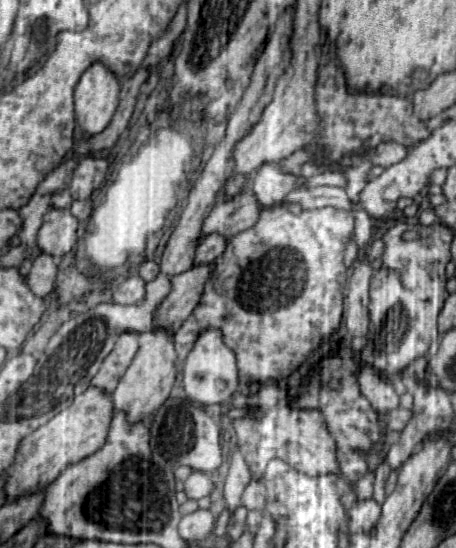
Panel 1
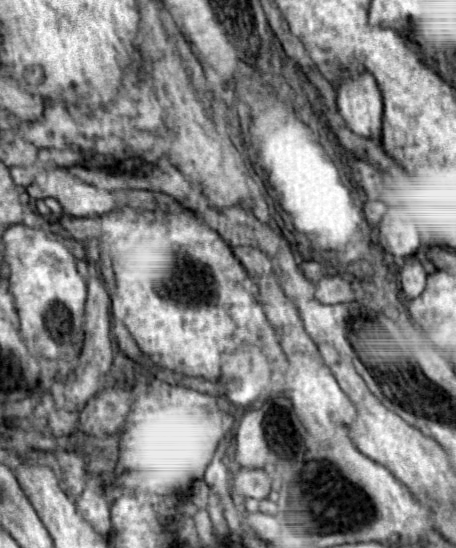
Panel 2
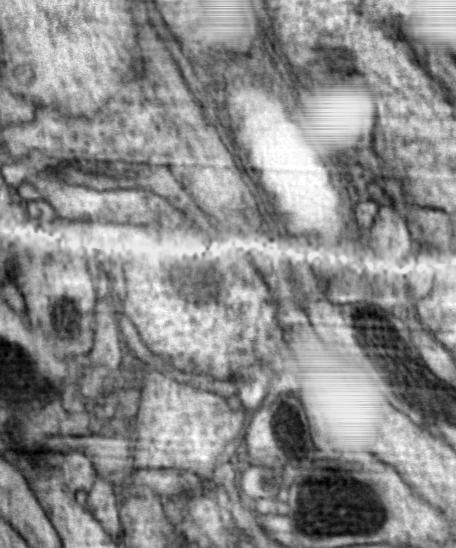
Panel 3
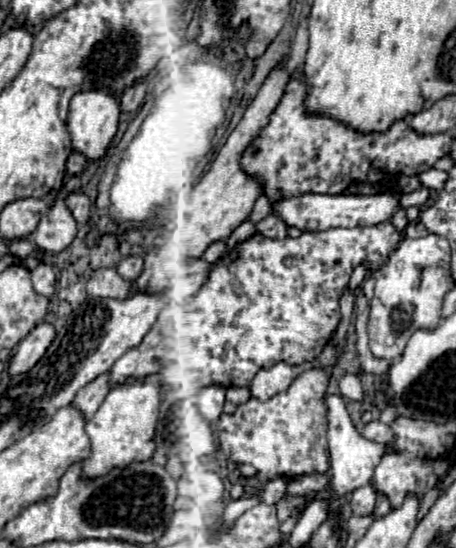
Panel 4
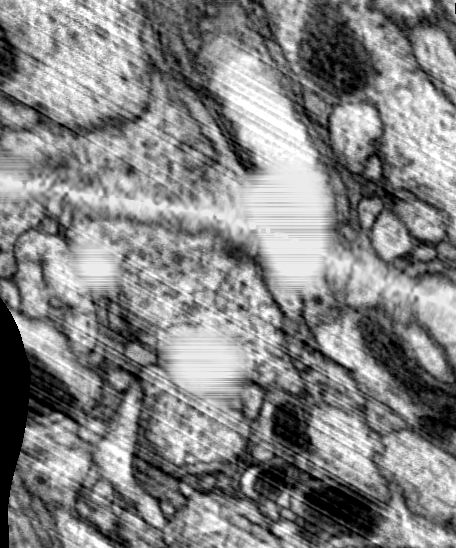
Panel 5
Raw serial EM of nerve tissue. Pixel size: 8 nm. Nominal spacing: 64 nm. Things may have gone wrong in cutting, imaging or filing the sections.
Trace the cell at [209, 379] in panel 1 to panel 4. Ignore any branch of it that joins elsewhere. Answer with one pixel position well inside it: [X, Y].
[210, 401]

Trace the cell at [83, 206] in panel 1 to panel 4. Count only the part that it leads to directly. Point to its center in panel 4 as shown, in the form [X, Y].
[78, 204]

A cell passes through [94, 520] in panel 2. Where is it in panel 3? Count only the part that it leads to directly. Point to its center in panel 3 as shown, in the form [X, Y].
[100, 500]

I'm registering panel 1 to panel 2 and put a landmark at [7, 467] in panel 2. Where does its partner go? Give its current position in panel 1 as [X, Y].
[448, 467]

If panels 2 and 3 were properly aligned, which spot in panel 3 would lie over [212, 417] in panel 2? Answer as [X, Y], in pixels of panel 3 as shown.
[221, 417]

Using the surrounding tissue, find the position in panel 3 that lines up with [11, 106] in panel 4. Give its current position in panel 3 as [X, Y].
[435, 112]

